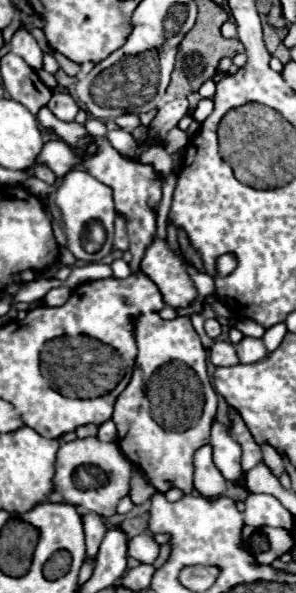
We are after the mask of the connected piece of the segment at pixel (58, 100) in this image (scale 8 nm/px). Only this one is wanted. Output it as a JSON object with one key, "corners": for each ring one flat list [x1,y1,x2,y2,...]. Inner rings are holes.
{"corners":[[54,92,50,102,48,102,48,108,52,110,52,114,58,120,64,120,64,122,72,122,74,116,78,114,78,110,80,110,78,102,66,92]]}

